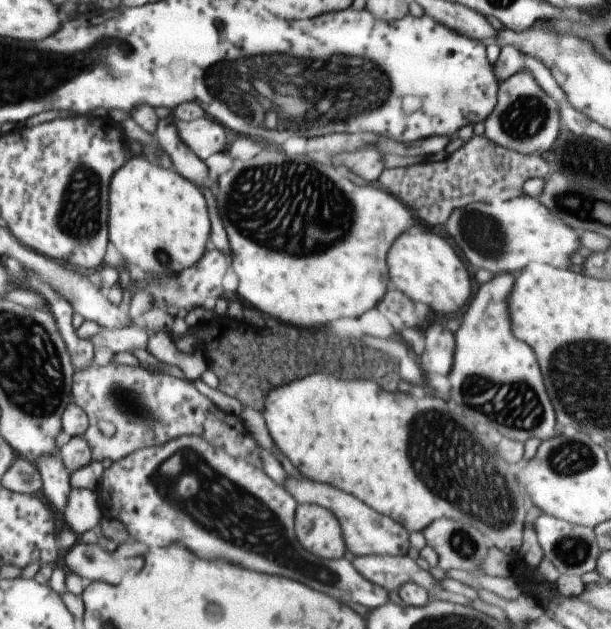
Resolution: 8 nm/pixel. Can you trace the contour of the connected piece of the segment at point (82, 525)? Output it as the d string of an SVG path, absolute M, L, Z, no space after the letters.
M70 487L65 509L60 514L63 524L77 537L88 529L96 530L100 518L104 517L100 505L95 491Z

